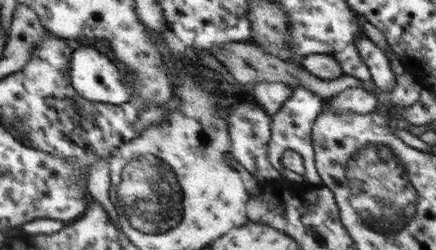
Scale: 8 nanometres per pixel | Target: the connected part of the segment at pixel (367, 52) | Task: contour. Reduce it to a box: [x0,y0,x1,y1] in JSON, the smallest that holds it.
[355,33,396,92]

